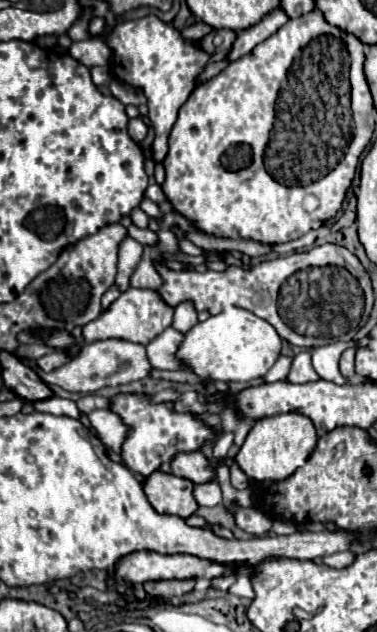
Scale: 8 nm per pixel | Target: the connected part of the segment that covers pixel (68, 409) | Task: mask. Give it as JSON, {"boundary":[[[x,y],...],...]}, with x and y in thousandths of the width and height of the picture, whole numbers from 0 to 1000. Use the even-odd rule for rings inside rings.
{"boundary":[[[130,628],[114,634],[88,634],[82,638],[98,650],[119,650],[135,657],[183,657],[183,660],[212,661],[212,650],[202,644],[202,638],[183,631],[162,631],[162,628]]]}

